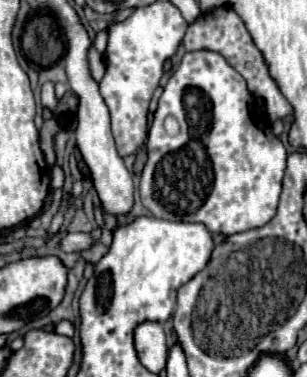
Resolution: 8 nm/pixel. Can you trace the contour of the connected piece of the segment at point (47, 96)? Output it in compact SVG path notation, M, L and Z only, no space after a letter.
M46 82L41 88L41 103L44 108L53 109L57 103L55 86L52 82Z

